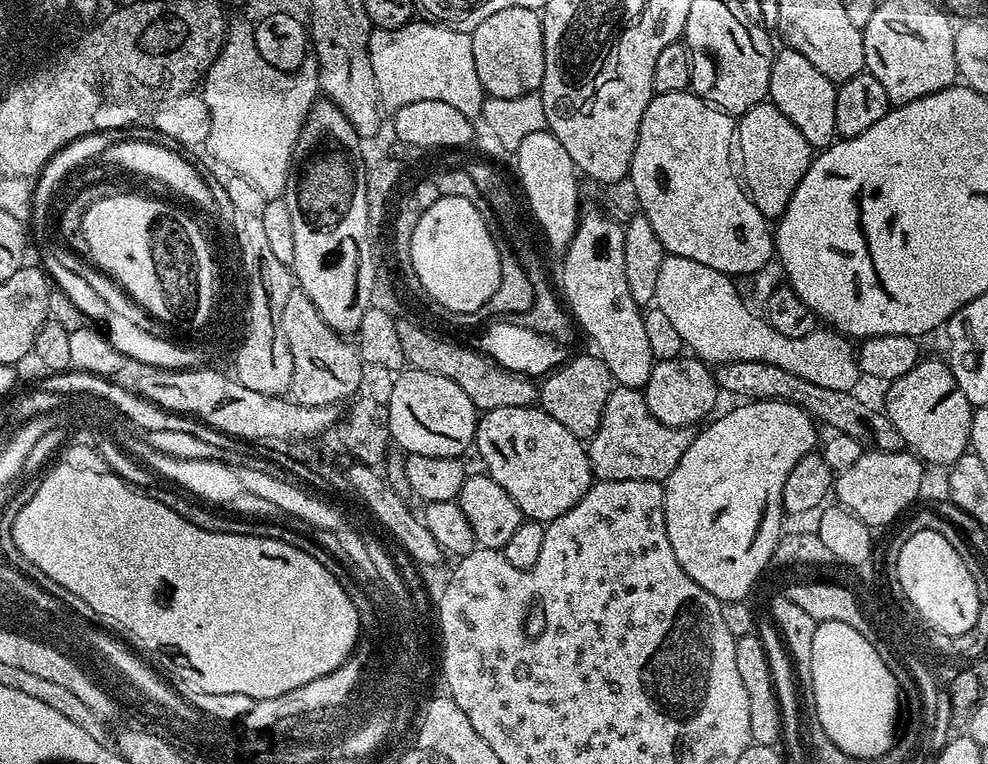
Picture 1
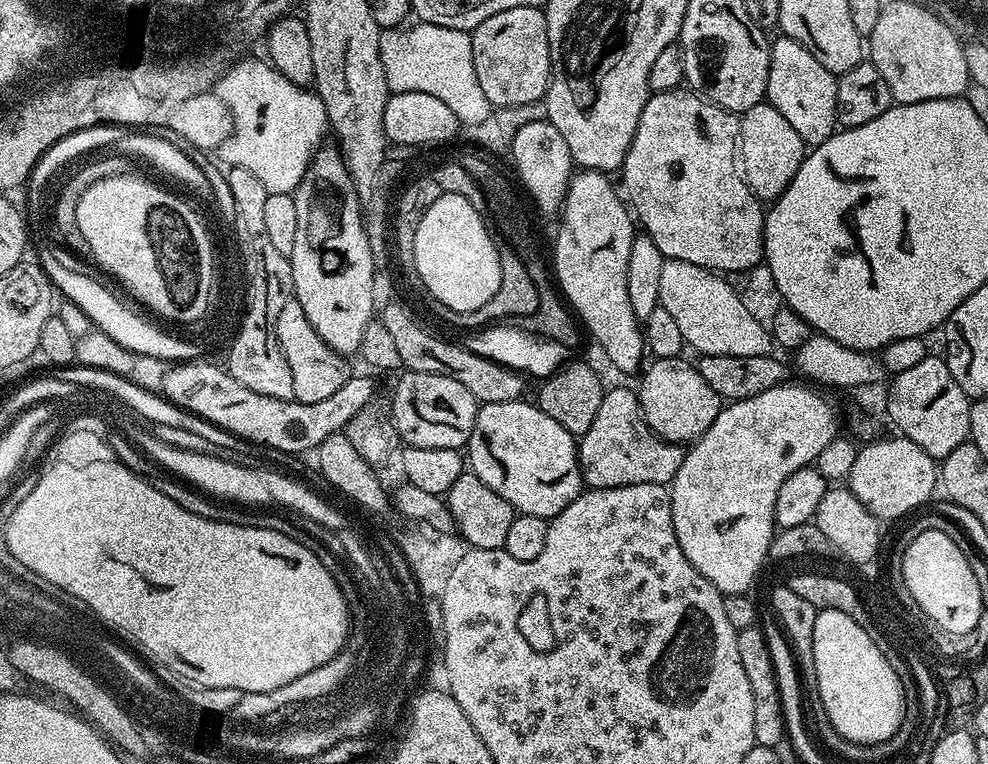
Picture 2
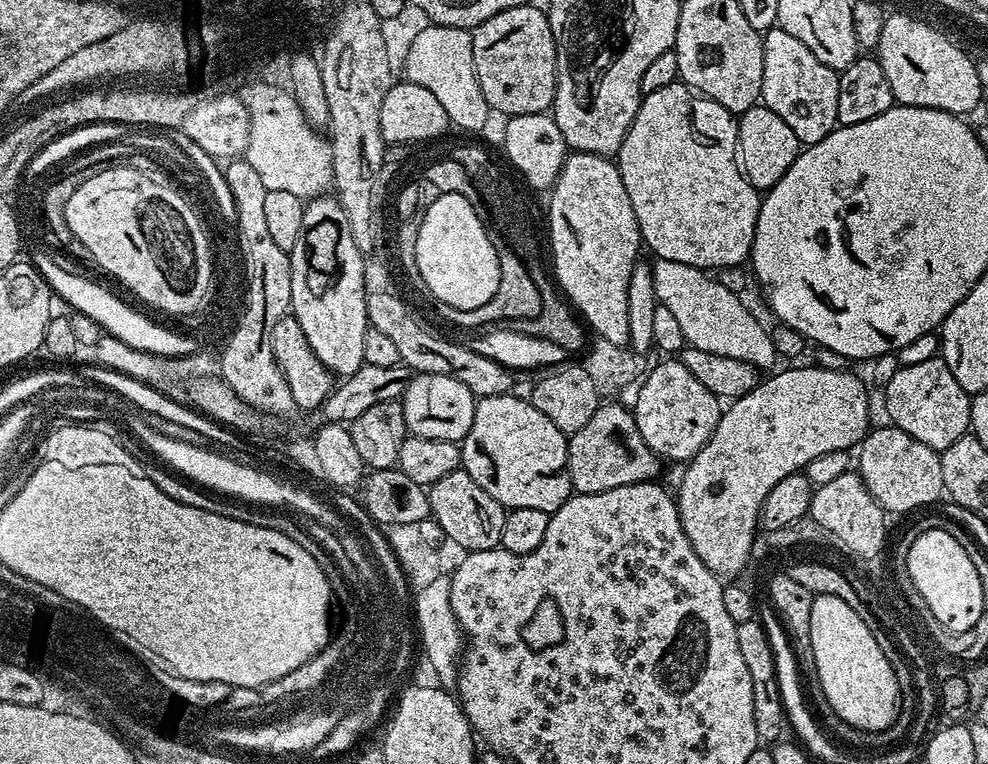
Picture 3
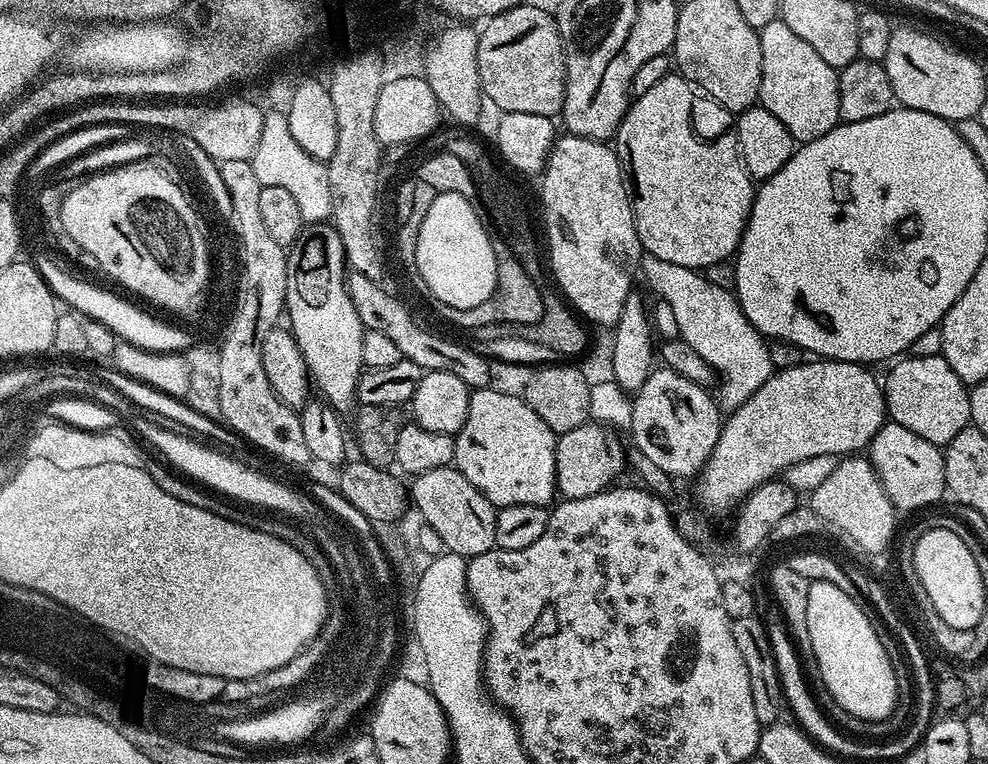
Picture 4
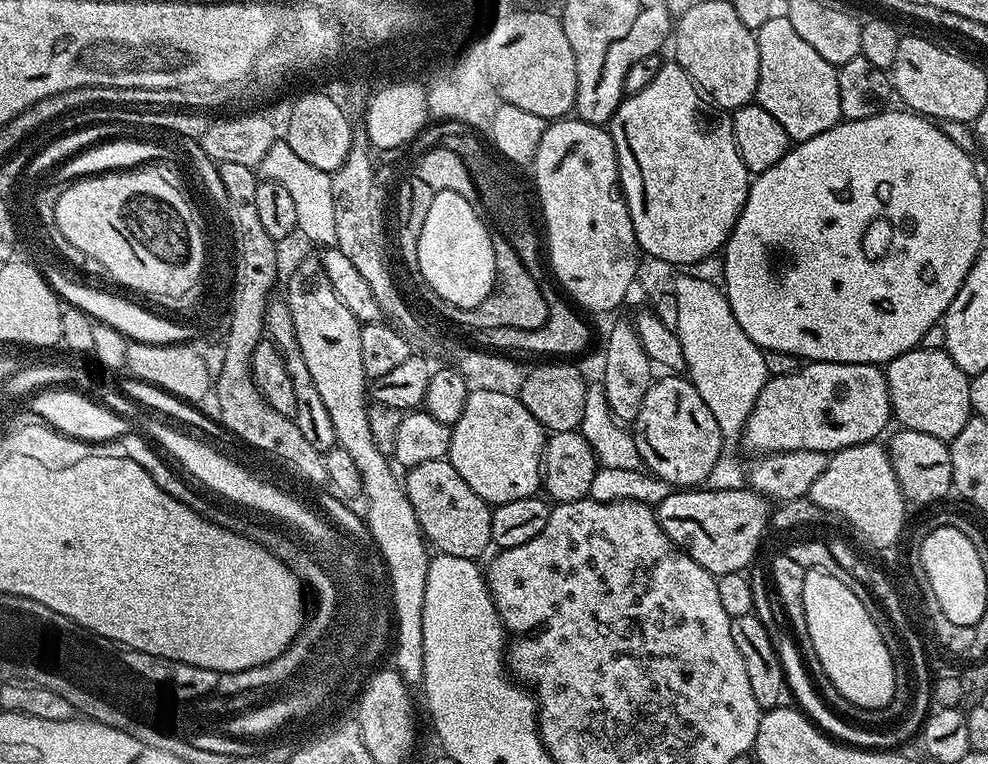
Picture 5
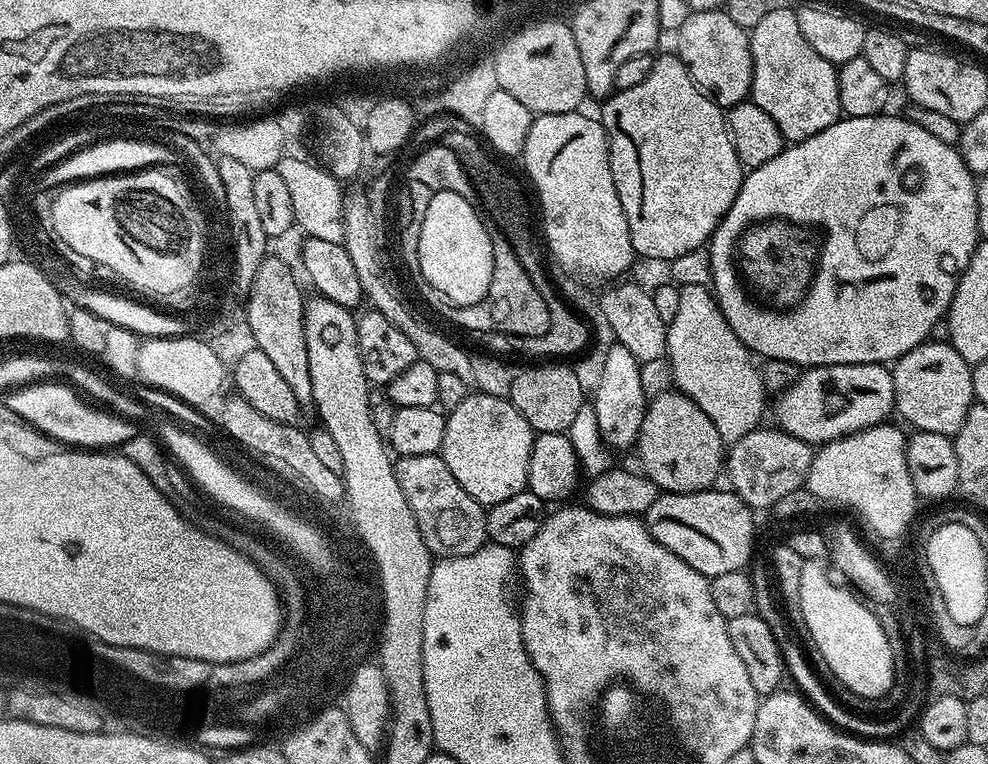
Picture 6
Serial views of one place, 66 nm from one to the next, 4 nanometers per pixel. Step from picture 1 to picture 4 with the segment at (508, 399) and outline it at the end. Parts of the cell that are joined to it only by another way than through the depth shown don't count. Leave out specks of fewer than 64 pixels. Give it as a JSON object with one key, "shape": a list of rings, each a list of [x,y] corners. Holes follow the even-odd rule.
{"shape":[[[349,271],[346,279],[350,302],[354,302],[354,310],[358,310],[358,318],[364,323],[365,329],[369,332],[386,334],[386,338],[391,338],[394,346],[398,346],[403,359],[414,362],[425,372],[454,374],[462,378],[462,382],[466,382],[472,390],[489,387],[491,380],[488,379],[491,378],[492,372],[488,369],[489,361],[483,355],[480,357],[474,349],[467,348],[456,340],[447,340],[436,332],[427,332],[422,325],[416,324],[411,310],[403,304],[405,301],[399,295],[388,293],[381,284],[377,284],[366,274]]]}

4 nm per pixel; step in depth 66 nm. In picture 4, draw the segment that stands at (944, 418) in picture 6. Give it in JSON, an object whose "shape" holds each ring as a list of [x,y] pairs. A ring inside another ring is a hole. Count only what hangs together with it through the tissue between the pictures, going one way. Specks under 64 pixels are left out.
{"shape":[[[905,355],[891,365],[888,377],[883,377],[884,406],[891,423],[906,426],[906,430],[914,430],[918,438],[926,438],[926,442],[934,442],[941,446],[947,444],[964,428],[969,427],[972,411],[970,410],[969,389],[963,380],[950,370],[950,362],[946,362],[943,355],[939,356],[914,356]]]}

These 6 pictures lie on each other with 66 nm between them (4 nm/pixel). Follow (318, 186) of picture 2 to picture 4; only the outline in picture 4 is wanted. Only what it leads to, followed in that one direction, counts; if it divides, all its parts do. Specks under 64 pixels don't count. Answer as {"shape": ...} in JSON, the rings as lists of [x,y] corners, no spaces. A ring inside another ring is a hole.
{"shape":[[[328,222],[315,225],[316,233],[305,239],[304,253],[300,256],[300,276],[293,275],[288,282],[288,298],[286,301],[286,320],[290,325],[292,337],[298,342],[302,358],[308,367],[308,374],[313,385],[320,387],[319,395],[332,408],[342,410],[357,403],[356,387],[361,372],[365,371],[362,358],[362,338],[366,331],[364,323],[358,318],[358,310],[354,310],[354,302],[350,302],[348,282],[346,279],[346,261],[342,238],[335,226]]]}

